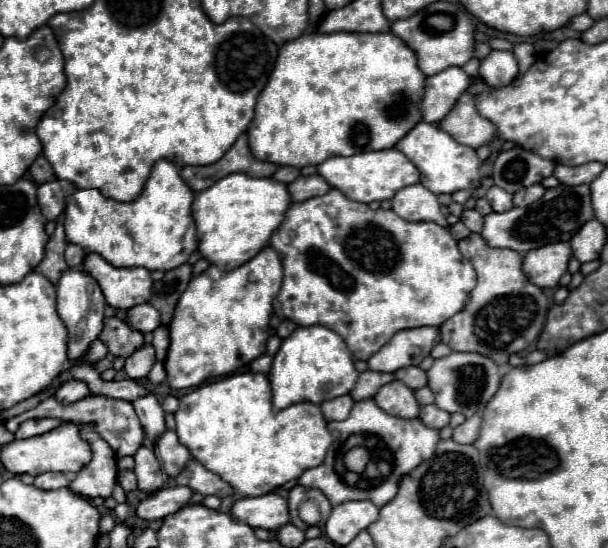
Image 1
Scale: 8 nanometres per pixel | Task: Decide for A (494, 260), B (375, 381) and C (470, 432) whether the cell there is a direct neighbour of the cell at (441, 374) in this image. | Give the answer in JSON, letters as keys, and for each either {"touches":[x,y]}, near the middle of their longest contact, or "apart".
{"A":{"touches":[481,355]},"B":"apart","C":{"touches":[473,414]}}

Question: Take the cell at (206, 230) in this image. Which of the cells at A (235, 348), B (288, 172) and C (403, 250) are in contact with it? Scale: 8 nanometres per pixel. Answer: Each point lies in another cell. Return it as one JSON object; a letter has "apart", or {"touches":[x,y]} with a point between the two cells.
{"A":{"touches":[245,262]},"B":{"touches":[279,180]},"C":{"touches":[280,224]}}

